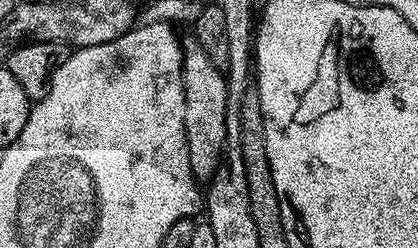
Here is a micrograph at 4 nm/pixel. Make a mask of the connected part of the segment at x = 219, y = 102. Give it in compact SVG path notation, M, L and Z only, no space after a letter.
M194 38L185 39L182 47L184 50L182 86L186 100L186 150L190 150L190 170L197 181L208 182L220 169L220 162L224 159L224 150L228 143L226 134L228 91L224 81L225 73L221 65L210 62L210 58Z

